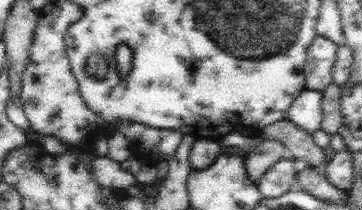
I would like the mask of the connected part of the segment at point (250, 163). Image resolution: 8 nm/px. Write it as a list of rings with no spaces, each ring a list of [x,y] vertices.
[[[265,139],[258,148],[245,157],[248,178],[254,183],[260,182],[260,178],[266,174],[268,169],[278,160],[289,155],[290,153],[278,140]]]

